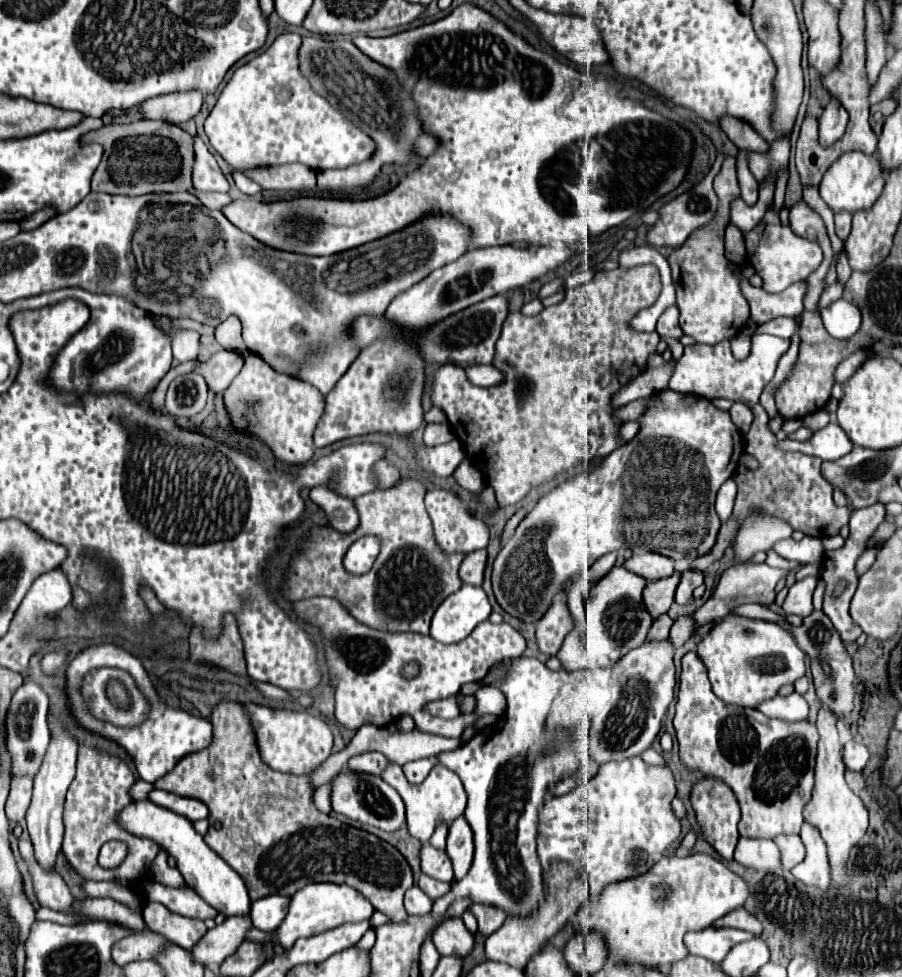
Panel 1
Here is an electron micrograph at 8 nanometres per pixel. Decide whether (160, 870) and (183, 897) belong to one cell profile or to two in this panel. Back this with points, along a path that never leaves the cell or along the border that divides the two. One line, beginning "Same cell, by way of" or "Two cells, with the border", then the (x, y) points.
Two cells, with the border (150, 877), (153, 881), (159, 882), (160, 884), (165, 884), (169, 887), (183, 888), (187, 885)

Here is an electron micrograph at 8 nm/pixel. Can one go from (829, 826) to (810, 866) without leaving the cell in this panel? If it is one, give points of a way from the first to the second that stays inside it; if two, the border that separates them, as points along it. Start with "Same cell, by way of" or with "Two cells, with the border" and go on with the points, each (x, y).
Two cells, with the border (805, 821), (818, 827), (819, 833), (822, 835), (822, 840), (826, 843), (828, 860), (830, 863), (831, 885)

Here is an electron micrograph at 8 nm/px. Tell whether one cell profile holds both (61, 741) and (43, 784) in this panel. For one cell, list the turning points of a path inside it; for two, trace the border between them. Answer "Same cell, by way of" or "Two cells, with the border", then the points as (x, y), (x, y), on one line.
Same cell, by way of (60, 777)

